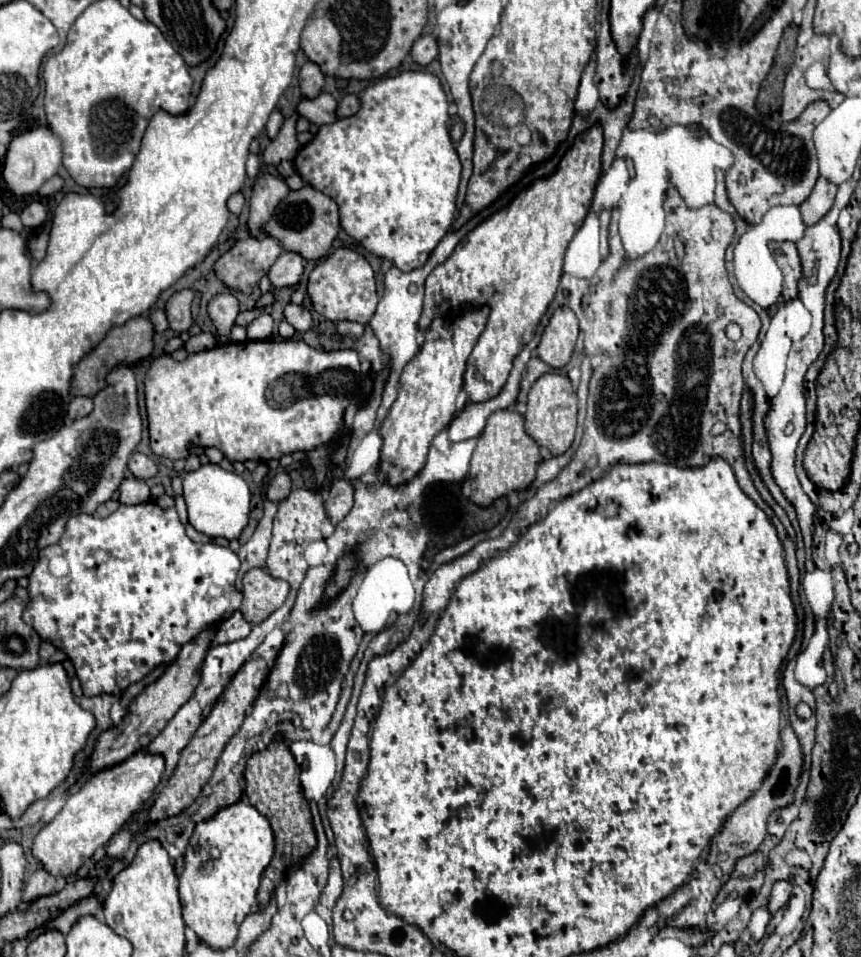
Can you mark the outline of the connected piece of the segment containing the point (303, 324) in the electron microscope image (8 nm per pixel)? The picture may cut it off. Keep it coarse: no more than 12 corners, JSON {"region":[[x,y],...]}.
{"region":[[289,303],[285,319],[297,329],[307,331],[313,325],[309,309]]}

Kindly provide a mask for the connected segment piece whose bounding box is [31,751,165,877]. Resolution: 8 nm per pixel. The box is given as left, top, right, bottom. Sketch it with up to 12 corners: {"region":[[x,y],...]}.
{"region":[[163,757],[91,775],[37,833],[53,877],[77,873],[151,797]]}

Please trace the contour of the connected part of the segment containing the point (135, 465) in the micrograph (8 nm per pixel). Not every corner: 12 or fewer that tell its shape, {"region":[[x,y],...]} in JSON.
{"region":[[133,453],[129,469],[137,479],[157,475],[157,465],[143,453]]}

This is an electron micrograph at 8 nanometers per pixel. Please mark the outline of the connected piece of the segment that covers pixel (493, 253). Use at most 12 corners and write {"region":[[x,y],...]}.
{"region":[[603,129],[427,277],[421,331],[487,305],[467,401],[503,389],[601,177]]}

